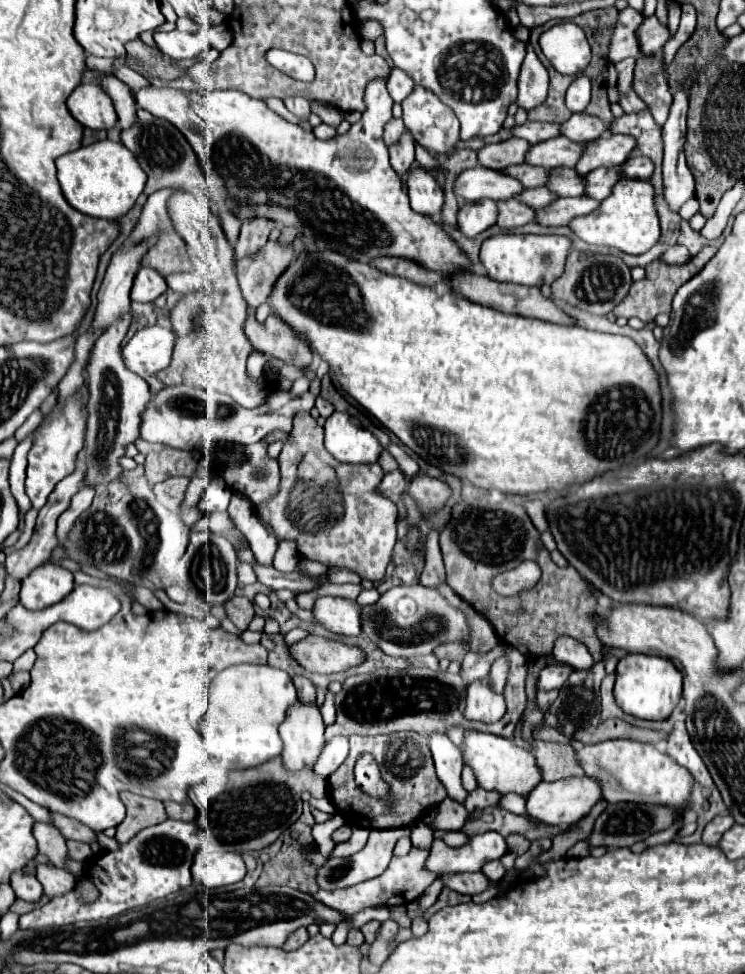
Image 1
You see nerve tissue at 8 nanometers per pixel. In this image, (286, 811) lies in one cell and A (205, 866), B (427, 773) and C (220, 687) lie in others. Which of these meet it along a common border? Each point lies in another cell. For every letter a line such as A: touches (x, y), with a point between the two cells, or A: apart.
A: touches (230, 851)
B: touches (328, 785)
C: touches (259, 765)

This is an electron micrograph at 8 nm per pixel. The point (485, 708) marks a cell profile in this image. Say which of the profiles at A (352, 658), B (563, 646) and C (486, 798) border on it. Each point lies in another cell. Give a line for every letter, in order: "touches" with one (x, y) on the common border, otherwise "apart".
A: apart
B: apart
C: apart

